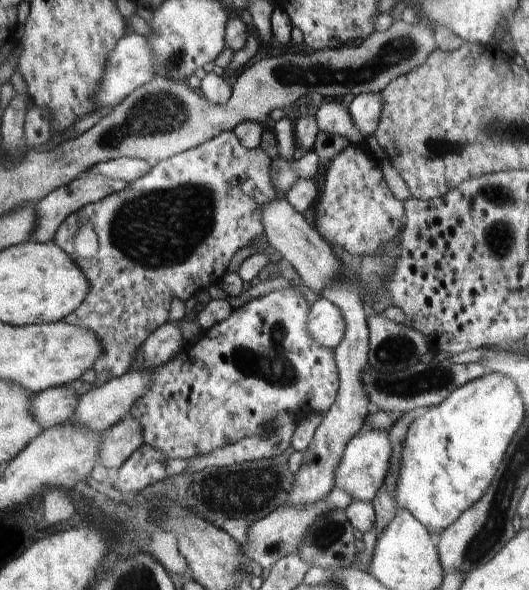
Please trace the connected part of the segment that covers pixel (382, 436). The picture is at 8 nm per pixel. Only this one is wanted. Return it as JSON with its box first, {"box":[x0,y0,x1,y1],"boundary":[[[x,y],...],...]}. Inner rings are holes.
{"box":[335,427,392,501],"boundary":[[[372,427],[360,431],[345,447],[335,475],[335,487],[347,491],[354,500],[371,501],[388,473],[392,448],[388,431]]]}

